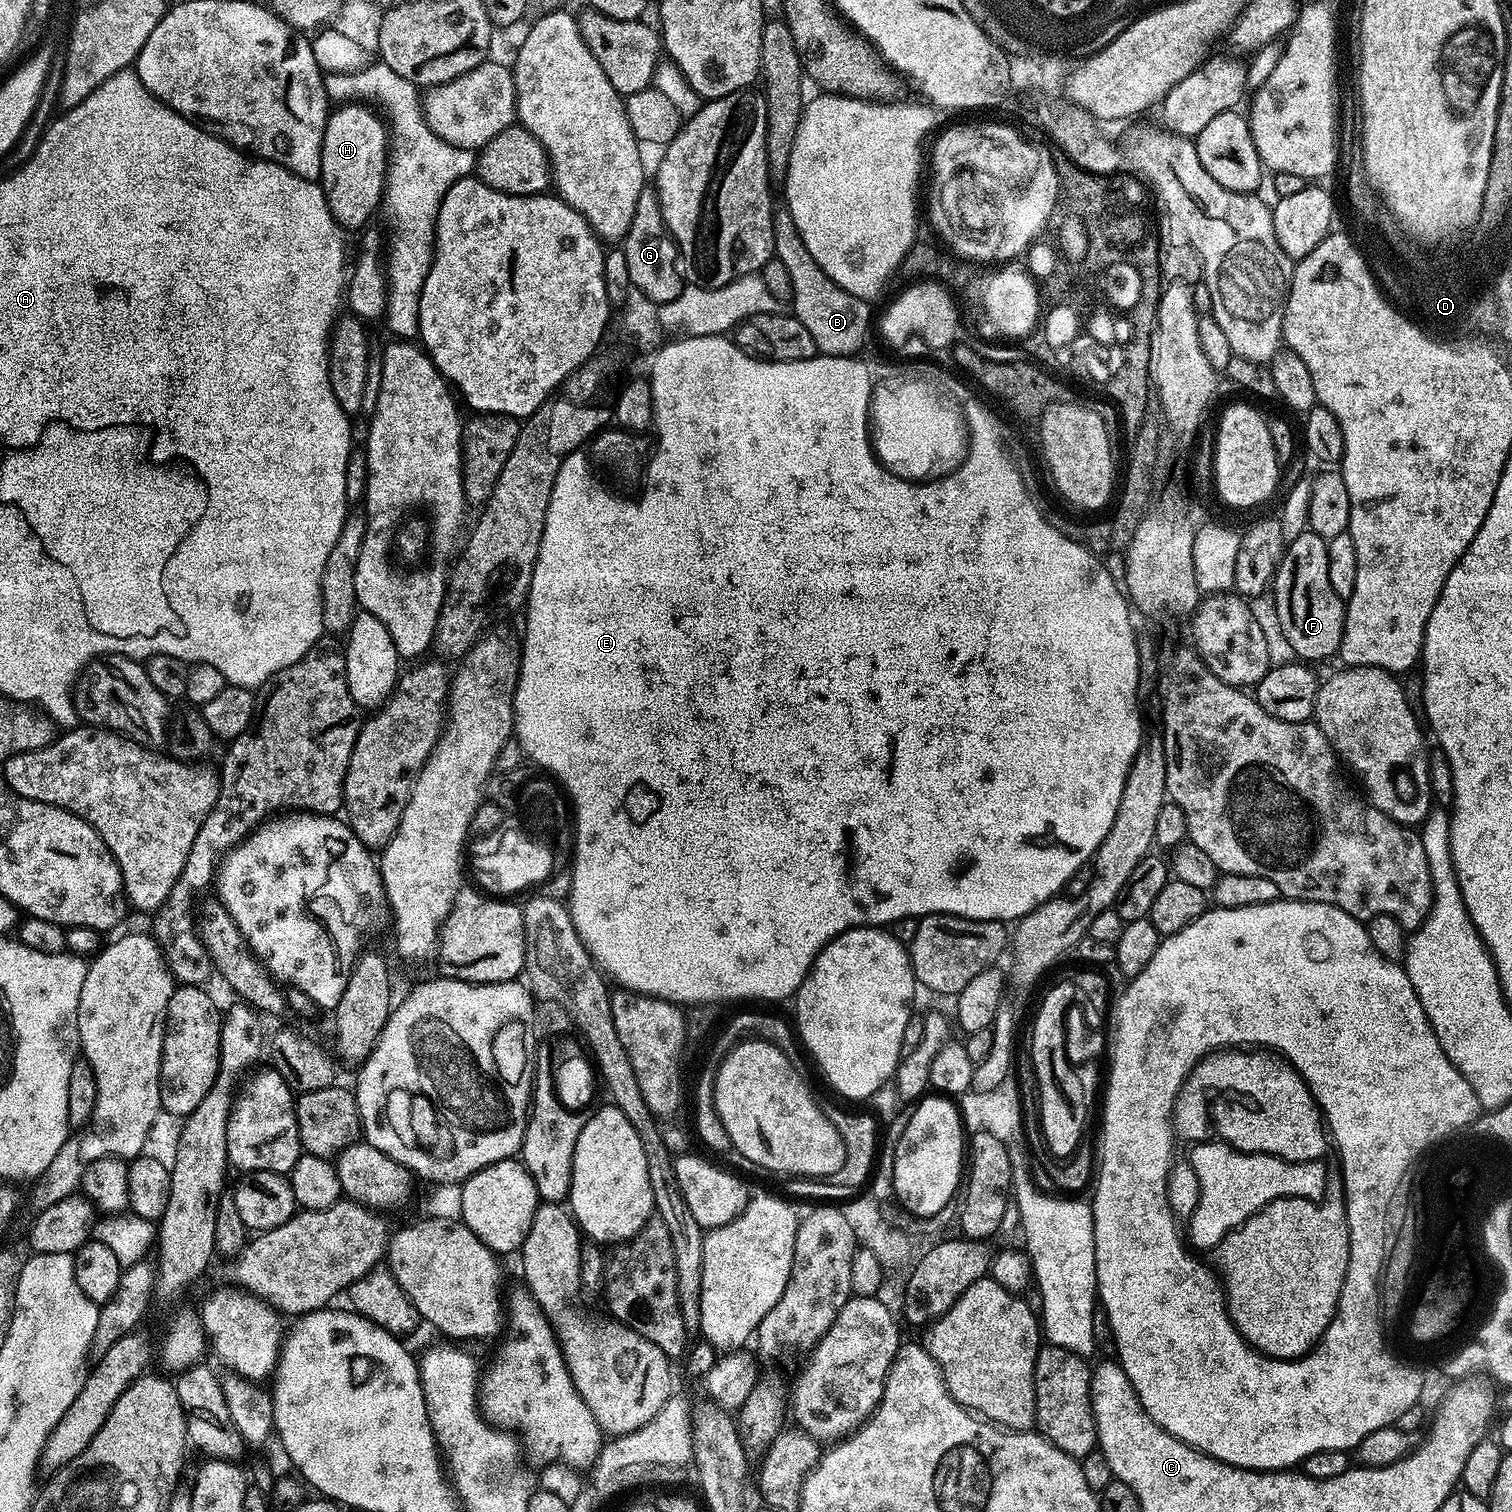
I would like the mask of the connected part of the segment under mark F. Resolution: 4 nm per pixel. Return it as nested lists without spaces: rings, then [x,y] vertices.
[[[1305,530],[1302,534],[1298,534],[1298,538],[1287,541],[1283,555],[1280,557],[1280,566],[1277,569],[1274,581],[1274,592],[1276,588],[1276,620],[1280,623],[1280,628],[1284,631],[1284,636],[1288,639],[1288,644],[1297,652],[1299,659],[1304,662],[1312,662],[1310,660],[1324,660],[1327,656],[1335,657],[1340,651],[1340,643],[1344,637],[1344,609],[1346,602],[1338,594],[1334,594],[1334,586],[1330,586],[1330,570],[1328,569],[1328,541],[1323,540],[1318,534],[1314,534],[1310,530]]]

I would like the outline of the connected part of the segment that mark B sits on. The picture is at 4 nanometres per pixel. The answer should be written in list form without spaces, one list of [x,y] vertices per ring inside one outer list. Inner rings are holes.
[[[776,210],[772,213],[772,229],[774,230],[774,256],[786,266],[790,274],[792,298],[790,312],[806,326],[810,338],[814,338],[817,353],[826,356],[855,357],[856,352],[864,344],[864,335],[868,332],[868,319],[872,312],[869,301],[861,300],[859,296],[842,290],[814,262],[810,250],[802,242],[798,230],[794,226],[794,218],[786,210]]]

